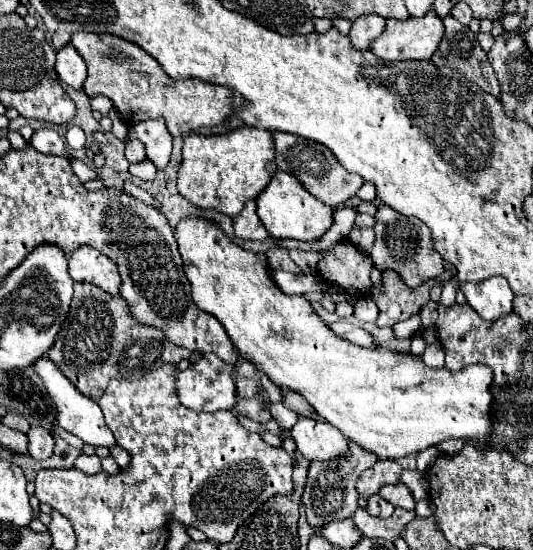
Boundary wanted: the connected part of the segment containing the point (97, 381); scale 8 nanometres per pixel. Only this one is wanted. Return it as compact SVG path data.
M75 283L69 315L49 351L49 359L57 363L59 371L83 395L95 401L99 401L113 377L135 379L135 373L141 377L167 363L179 363L181 359L189 357L191 353L183 347L171 345L163 331L137 323L119 295L113 297L89 283Z

